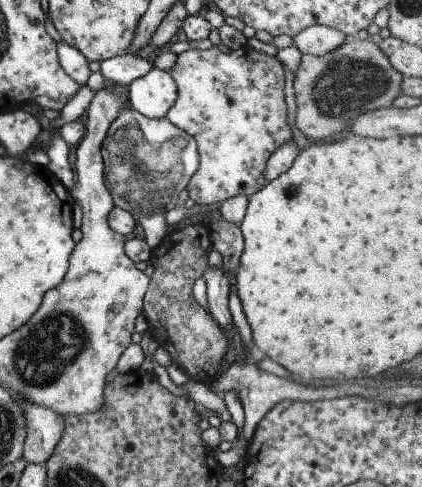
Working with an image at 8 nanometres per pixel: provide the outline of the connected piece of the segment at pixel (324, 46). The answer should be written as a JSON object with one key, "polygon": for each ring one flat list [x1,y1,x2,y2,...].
{"polygon":[[312,25,297,32,291,39,301,54,324,55,344,42,345,34,339,30,324,26]]}

